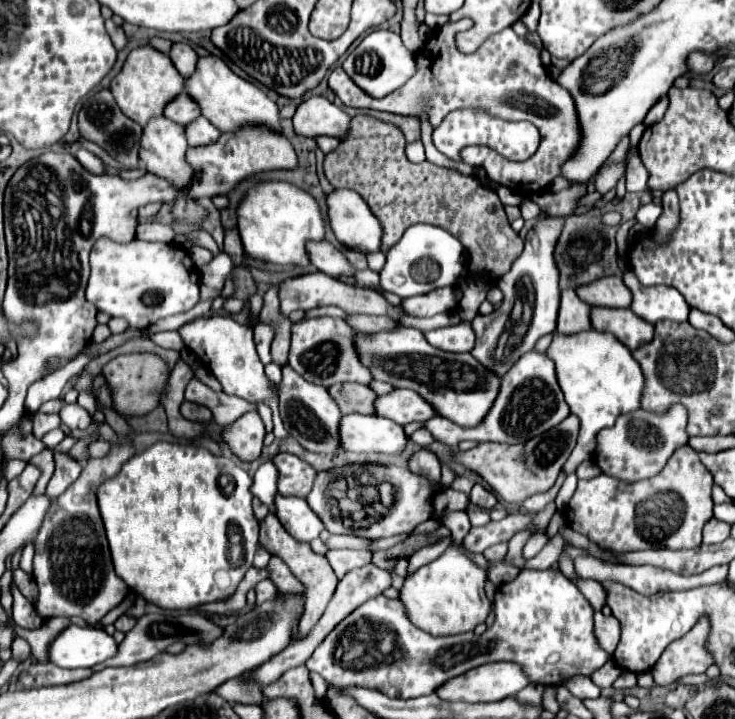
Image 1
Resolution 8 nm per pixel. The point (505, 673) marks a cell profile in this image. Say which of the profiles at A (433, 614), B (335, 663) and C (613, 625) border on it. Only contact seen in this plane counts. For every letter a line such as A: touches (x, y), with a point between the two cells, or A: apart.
A: apart
B: touches (485, 664)
C: apart

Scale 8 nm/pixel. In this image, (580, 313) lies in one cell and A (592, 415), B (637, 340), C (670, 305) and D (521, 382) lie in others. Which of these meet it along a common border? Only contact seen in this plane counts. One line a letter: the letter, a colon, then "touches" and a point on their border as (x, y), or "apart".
A: touches (574, 334)
B: touches (591, 318)
C: apart
D: apart

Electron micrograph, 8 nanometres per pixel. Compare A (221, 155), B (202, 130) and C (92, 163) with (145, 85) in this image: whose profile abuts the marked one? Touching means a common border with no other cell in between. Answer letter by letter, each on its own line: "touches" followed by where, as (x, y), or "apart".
A: apart
B: apart
C: apart

